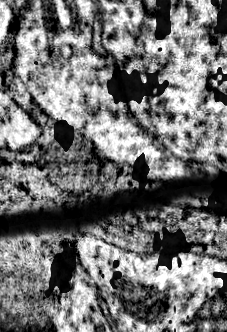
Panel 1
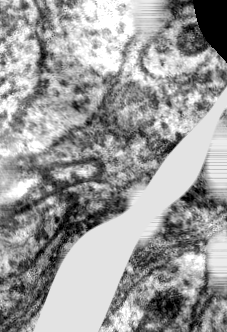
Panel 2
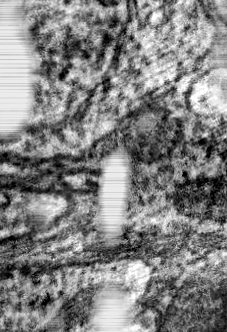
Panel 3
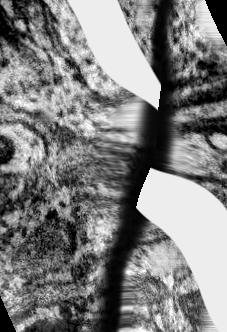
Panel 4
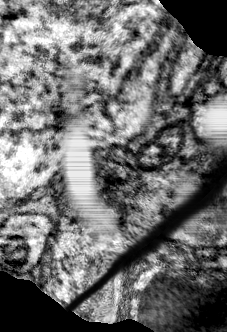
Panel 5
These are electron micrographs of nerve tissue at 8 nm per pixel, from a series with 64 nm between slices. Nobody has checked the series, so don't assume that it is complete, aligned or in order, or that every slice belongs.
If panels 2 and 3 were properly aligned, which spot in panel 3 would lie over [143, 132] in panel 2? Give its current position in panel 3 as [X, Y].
[162, 160]

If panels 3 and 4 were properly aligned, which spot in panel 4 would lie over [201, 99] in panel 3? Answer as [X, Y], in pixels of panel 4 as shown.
[31, 150]

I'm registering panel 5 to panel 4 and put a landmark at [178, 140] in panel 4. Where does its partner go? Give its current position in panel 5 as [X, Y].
[193, 112]

